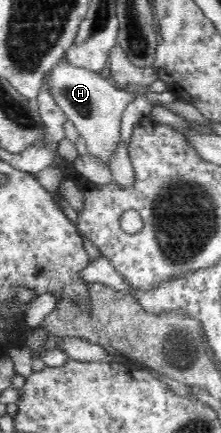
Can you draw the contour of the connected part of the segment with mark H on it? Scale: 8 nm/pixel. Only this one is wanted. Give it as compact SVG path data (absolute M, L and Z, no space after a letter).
M59 61L50 71L50 84L48 89L55 98L59 108L65 112L78 130L80 136L86 142L86 154L91 154L93 158L98 158L109 167L111 154L117 150L121 141L121 117L128 104L131 104L137 96L145 96L153 105L167 104L176 100L175 95L168 92L143 92L143 94L131 94L123 89L119 89L109 79L103 78L97 72L85 70L72 63Z

